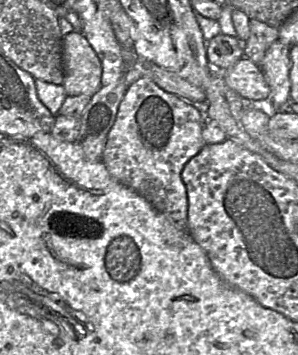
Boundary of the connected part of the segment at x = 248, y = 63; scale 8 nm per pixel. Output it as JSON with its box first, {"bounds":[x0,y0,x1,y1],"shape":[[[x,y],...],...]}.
{"bounds":[219,57,270,101],"shape":[[[242,57],[229,69],[219,72],[228,87],[242,98],[259,101],[269,99],[270,87],[261,67],[247,57]]]}

